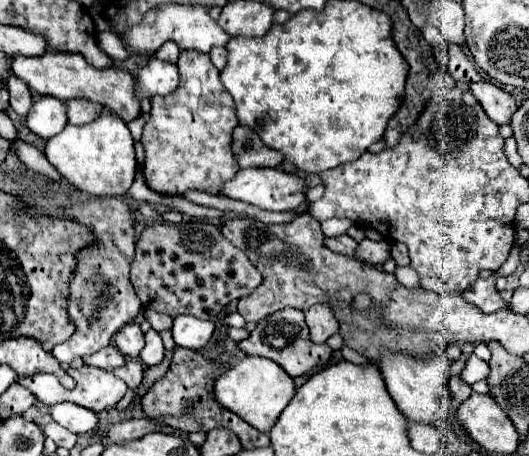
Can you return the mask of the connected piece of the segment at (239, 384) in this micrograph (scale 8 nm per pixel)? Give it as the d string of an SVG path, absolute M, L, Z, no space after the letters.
M245 357L239 363L231 365L217 381L215 381L215 397L229 411L237 413L257 431L269 433L275 425L281 411L287 407L291 397L295 395L293 379L279 367L275 361L267 361L263 357Z

